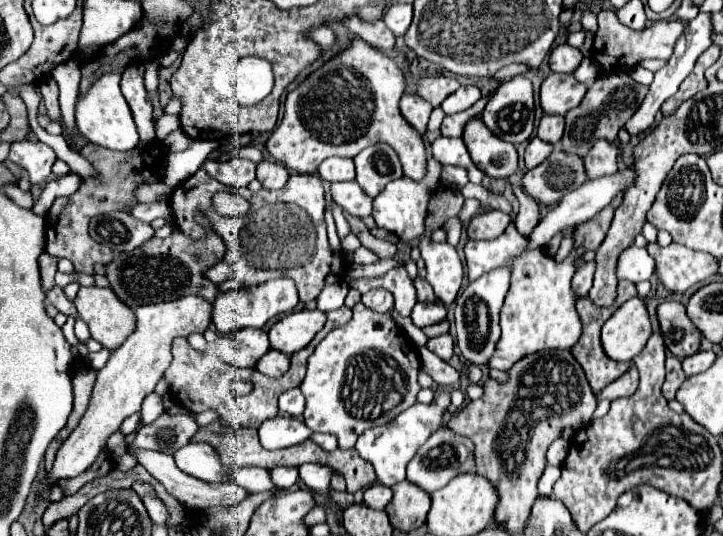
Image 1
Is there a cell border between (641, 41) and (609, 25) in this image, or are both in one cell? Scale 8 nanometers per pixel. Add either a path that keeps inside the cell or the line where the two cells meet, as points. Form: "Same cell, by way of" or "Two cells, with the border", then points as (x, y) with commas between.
Same cell, by way of (624, 38)

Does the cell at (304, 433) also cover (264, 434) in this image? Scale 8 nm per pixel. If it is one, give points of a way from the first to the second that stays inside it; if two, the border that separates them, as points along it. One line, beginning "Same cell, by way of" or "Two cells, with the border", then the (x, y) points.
Same cell, by way of (284, 434)

